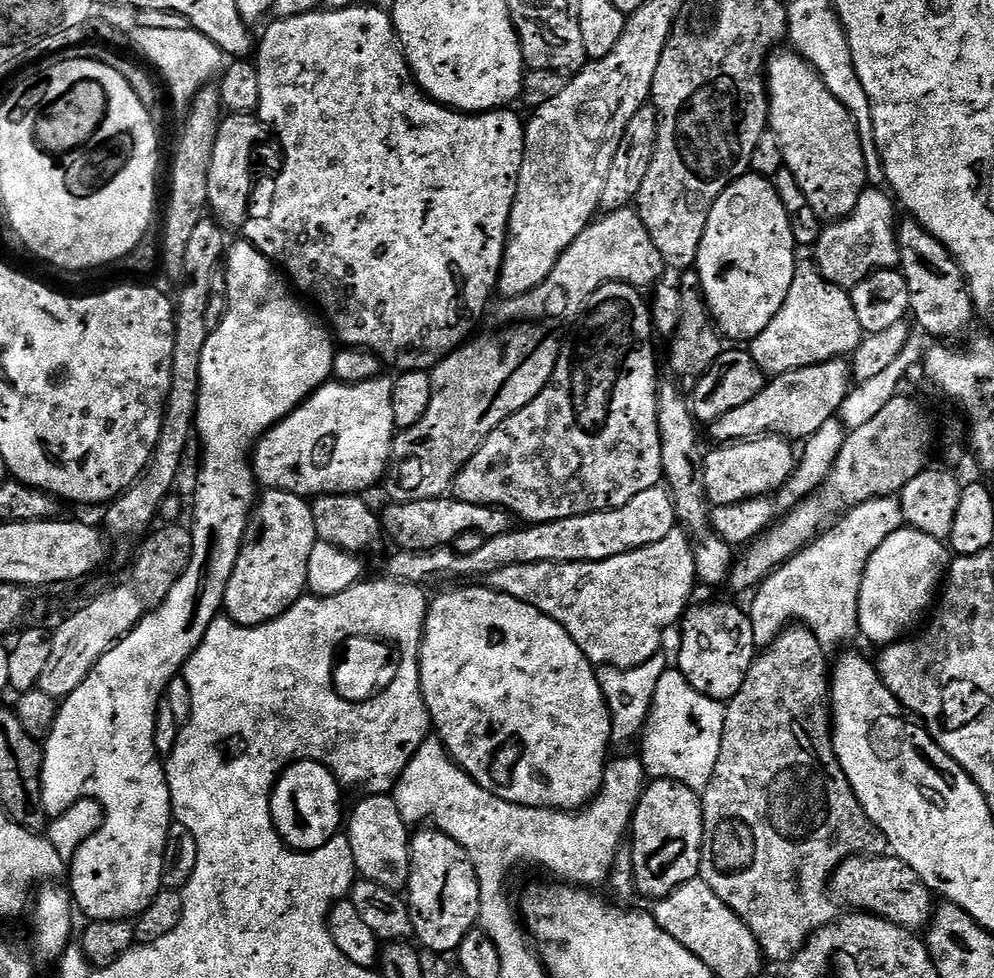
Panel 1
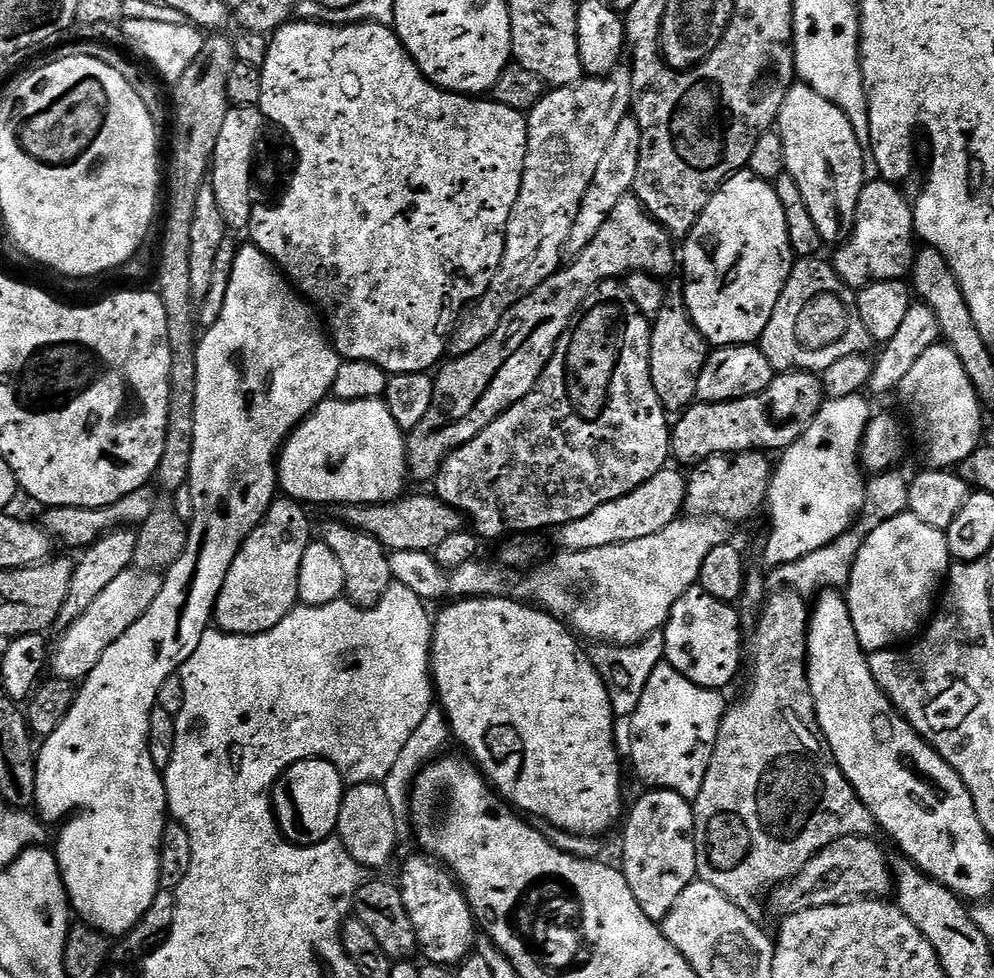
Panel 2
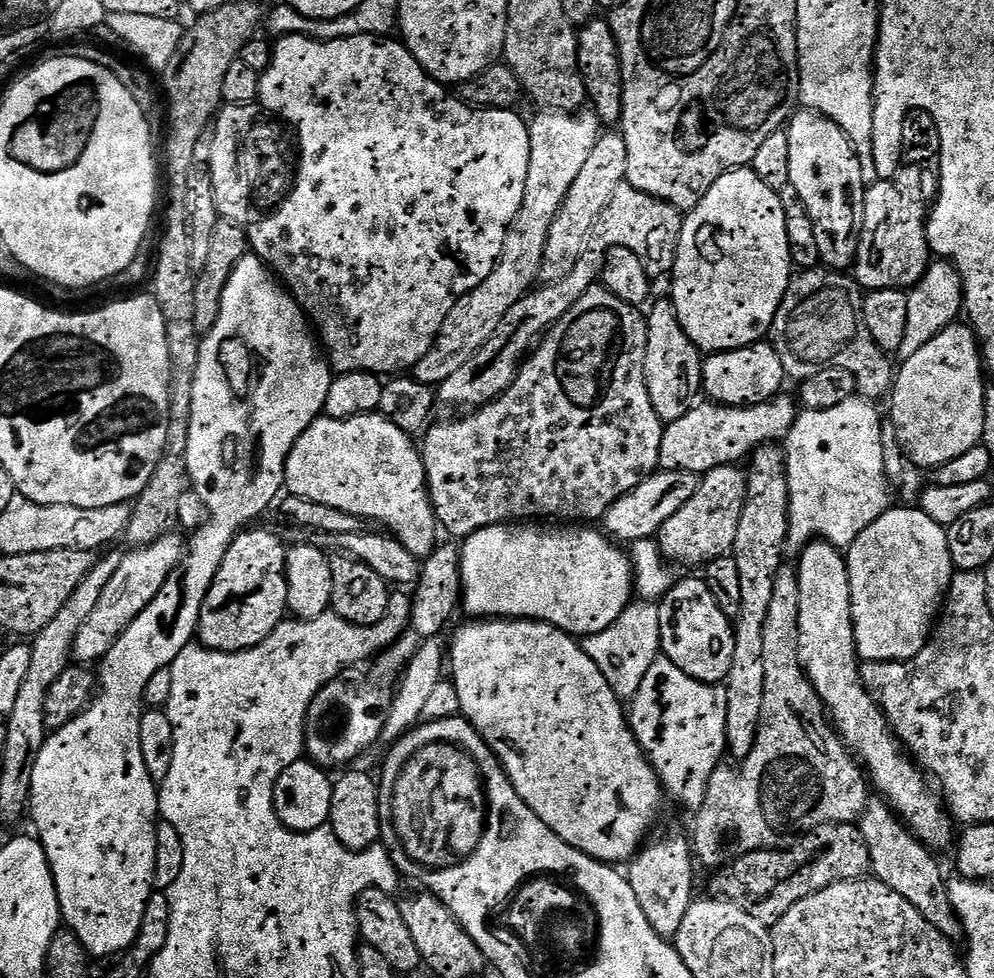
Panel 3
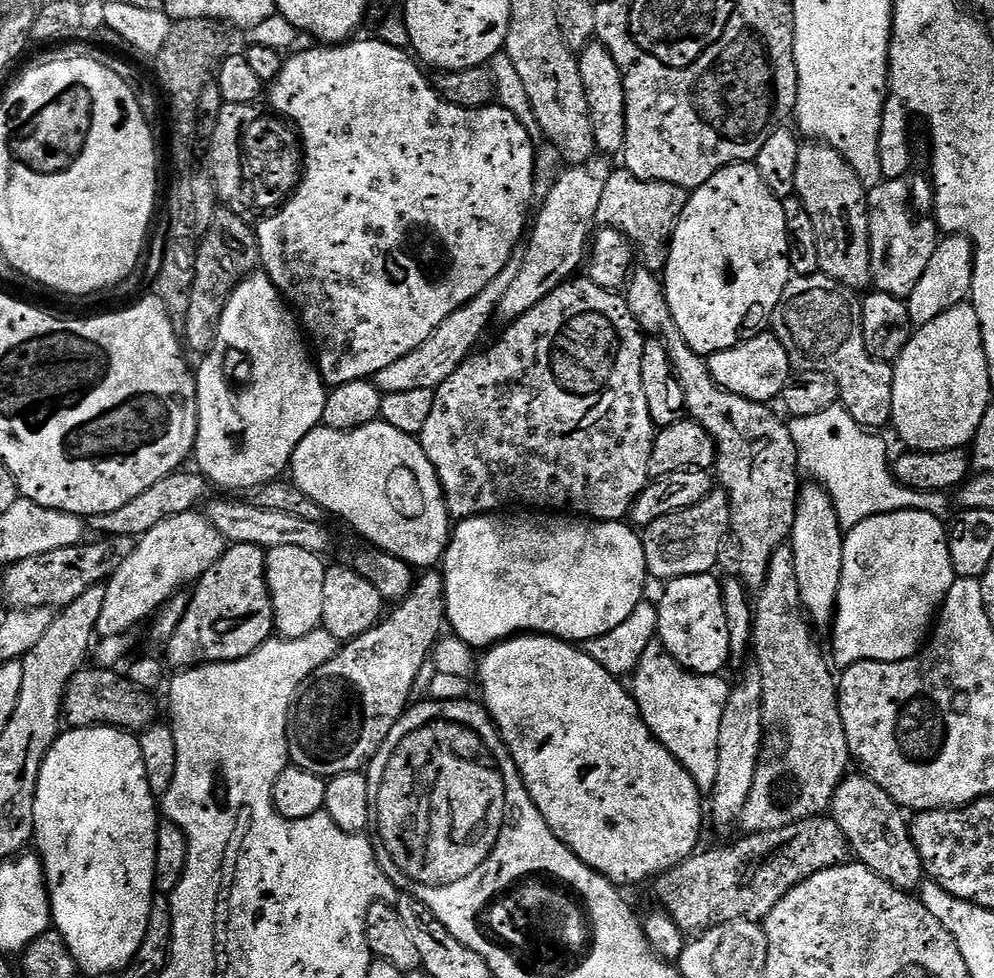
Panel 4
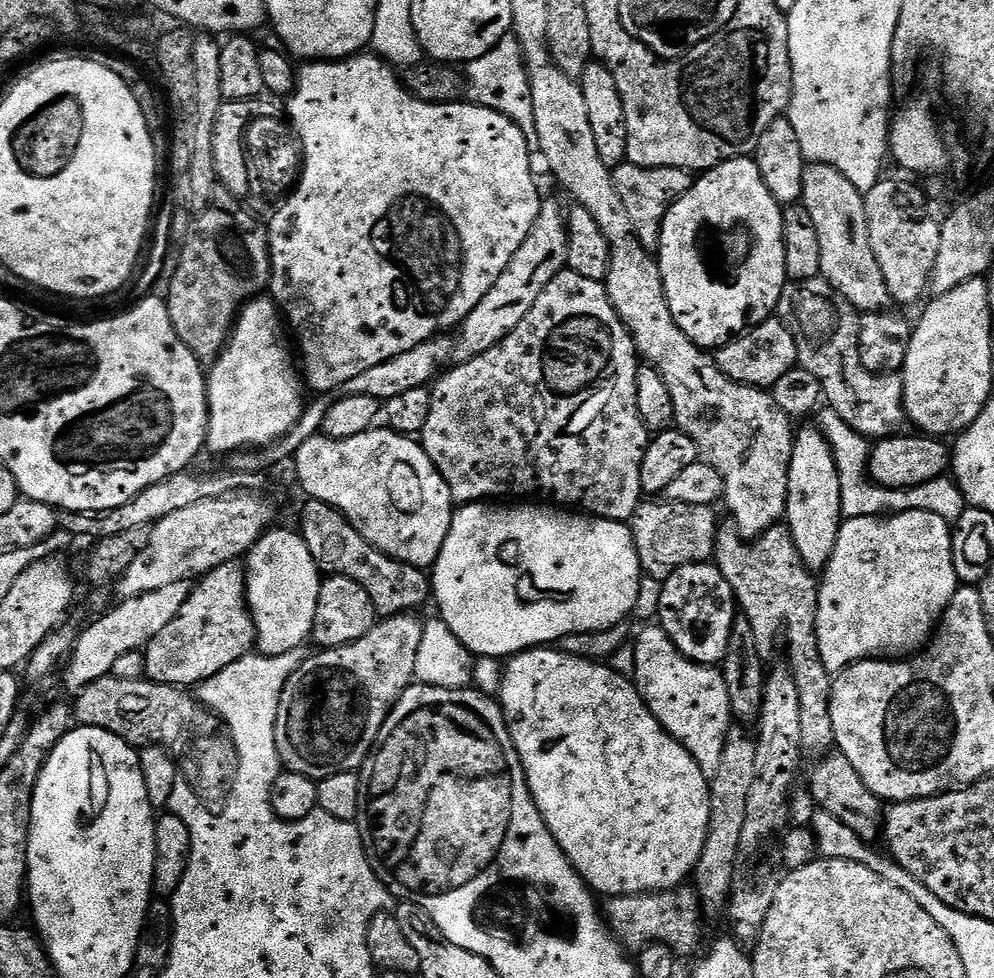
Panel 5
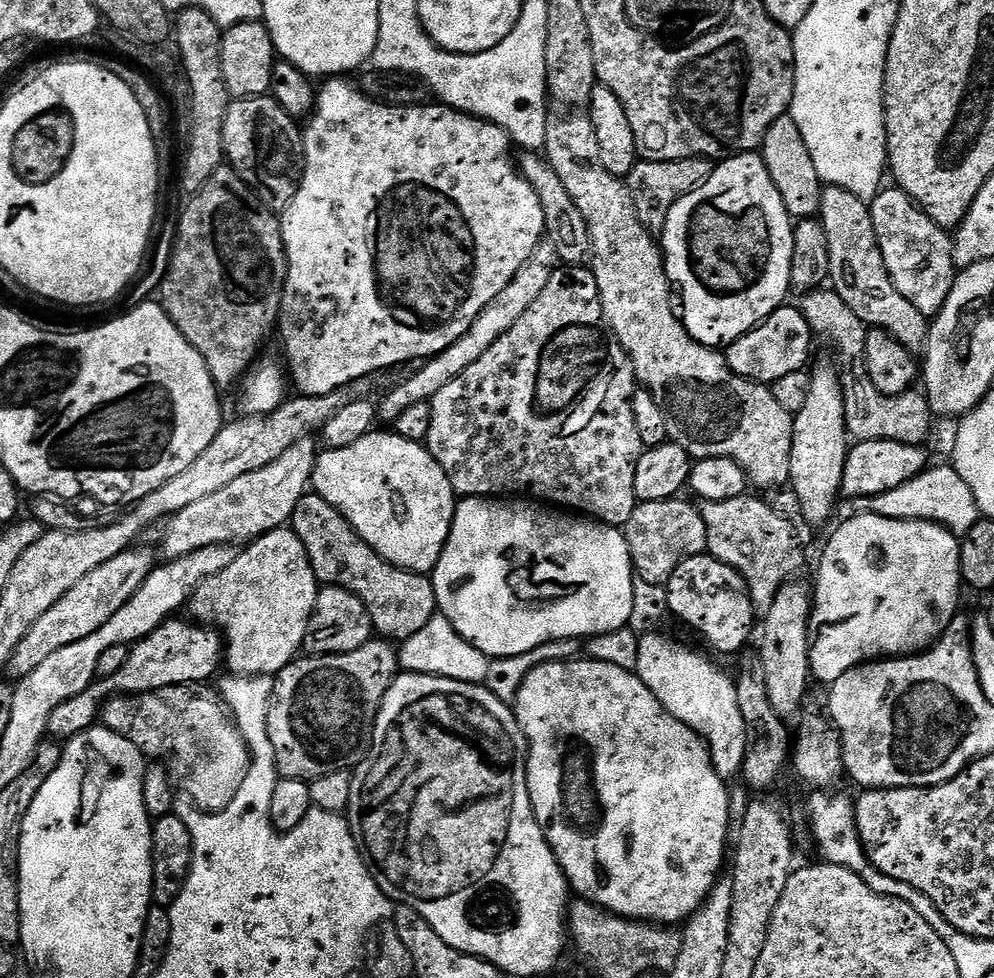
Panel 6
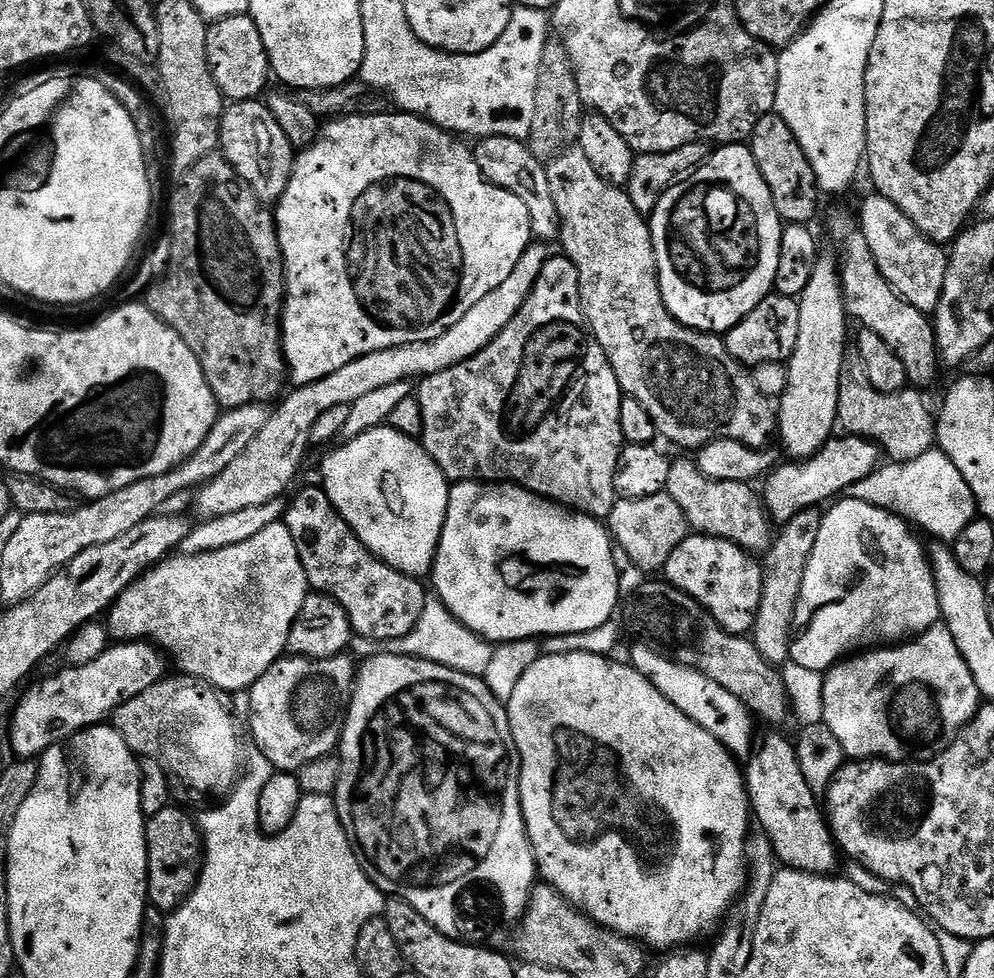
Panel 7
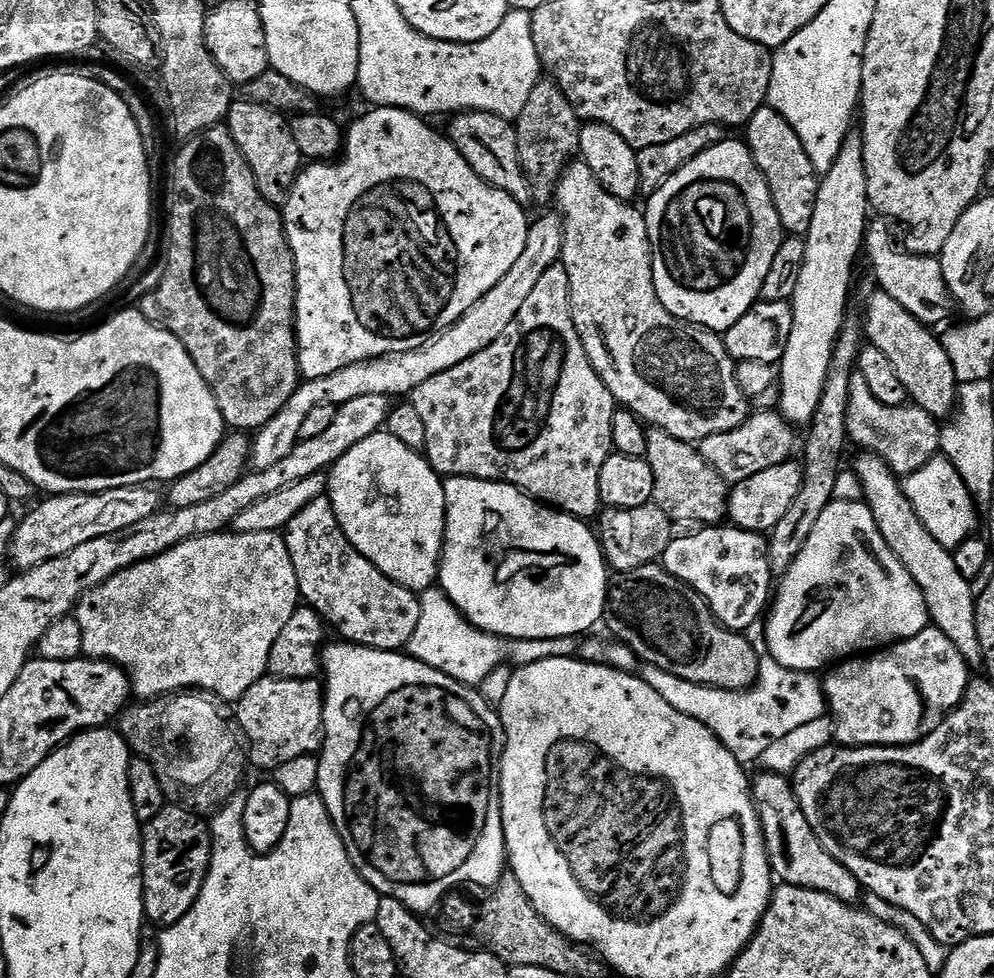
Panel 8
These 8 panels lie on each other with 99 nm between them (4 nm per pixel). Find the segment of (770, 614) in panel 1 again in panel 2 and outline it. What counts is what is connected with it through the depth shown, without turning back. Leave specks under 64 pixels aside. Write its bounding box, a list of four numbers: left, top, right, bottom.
[770,470,909,598]

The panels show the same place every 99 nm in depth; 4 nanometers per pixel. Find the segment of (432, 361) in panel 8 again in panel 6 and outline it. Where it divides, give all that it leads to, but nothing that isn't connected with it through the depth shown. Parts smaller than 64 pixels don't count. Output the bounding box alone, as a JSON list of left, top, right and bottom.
[165,440,318,560]

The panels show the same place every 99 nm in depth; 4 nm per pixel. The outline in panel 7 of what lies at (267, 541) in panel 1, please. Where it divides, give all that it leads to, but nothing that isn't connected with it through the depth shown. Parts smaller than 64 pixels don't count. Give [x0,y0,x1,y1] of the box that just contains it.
[8,642,166,758]

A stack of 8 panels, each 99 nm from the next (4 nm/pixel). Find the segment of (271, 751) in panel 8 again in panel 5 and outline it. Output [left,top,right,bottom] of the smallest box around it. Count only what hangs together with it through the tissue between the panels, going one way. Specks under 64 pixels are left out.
[276,614,425,782]

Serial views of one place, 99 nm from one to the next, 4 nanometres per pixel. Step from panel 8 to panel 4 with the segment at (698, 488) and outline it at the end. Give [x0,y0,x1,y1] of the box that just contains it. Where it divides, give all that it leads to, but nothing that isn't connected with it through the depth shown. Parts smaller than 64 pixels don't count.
[739,546,850,834]

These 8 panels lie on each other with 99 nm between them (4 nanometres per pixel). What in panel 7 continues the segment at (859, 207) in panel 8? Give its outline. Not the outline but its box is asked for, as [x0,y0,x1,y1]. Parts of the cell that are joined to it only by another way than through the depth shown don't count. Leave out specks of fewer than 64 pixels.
[778,259,850,461]

